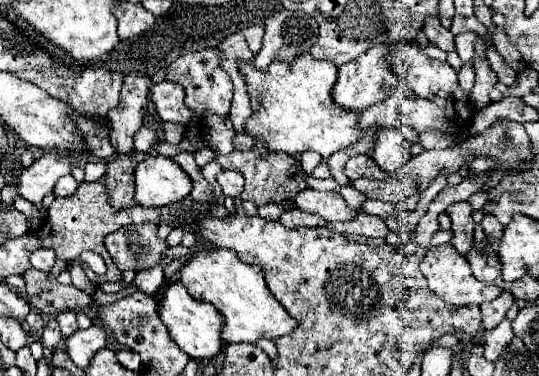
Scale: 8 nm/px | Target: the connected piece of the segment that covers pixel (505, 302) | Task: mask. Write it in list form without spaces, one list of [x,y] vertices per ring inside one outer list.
[[[503,291],[495,301],[491,303],[483,303],[481,305],[481,313],[483,313],[483,329],[493,329],[497,327],[503,319],[505,319],[505,313],[507,309],[515,303],[513,295],[509,295],[507,291]]]

